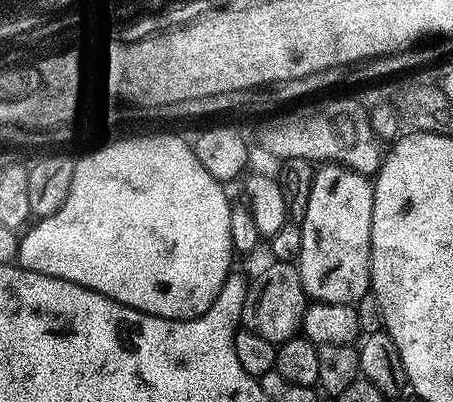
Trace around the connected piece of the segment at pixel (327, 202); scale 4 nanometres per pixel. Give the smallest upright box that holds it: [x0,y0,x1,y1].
[297,164,375,304]

